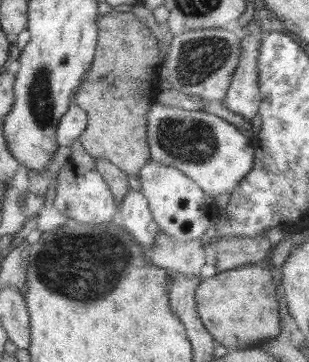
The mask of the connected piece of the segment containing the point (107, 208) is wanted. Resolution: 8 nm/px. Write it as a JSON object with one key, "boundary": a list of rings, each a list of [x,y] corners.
{"boundary":[[[68,162],[57,174],[56,197],[53,206],[67,218],[83,224],[108,224],[112,222],[117,209],[115,198],[102,175],[94,168],[87,169]]]}

